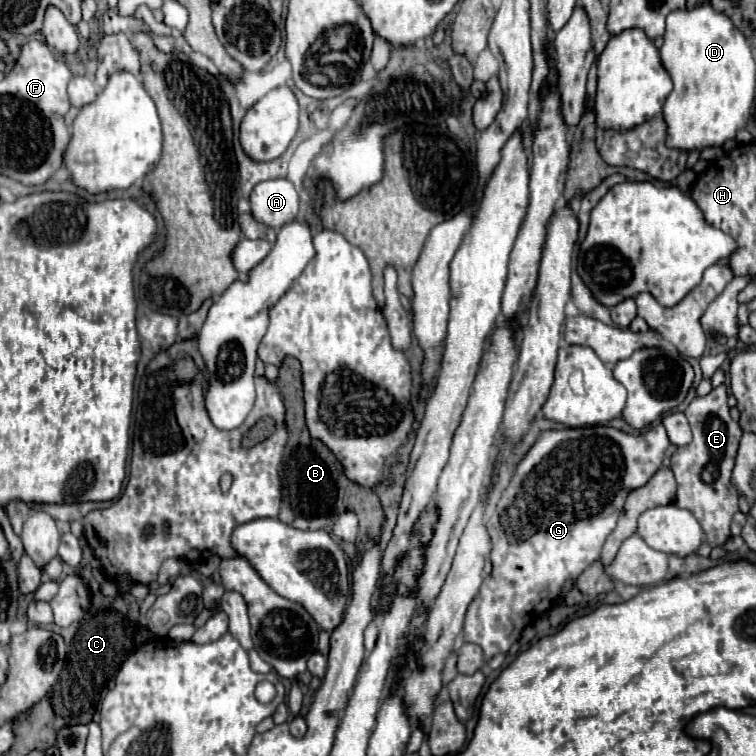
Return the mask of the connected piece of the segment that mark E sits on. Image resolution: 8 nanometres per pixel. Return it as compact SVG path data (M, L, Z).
M724 385L712 389L706 397L696 397L684 411L690 421L694 439L686 447L678 447L672 455L672 473L678 483L676 505L688 509L706 533L710 547L720 547L730 537L730 521L738 513L738 491L730 485L730 473L742 437L740 425L728 413L728 391Z

